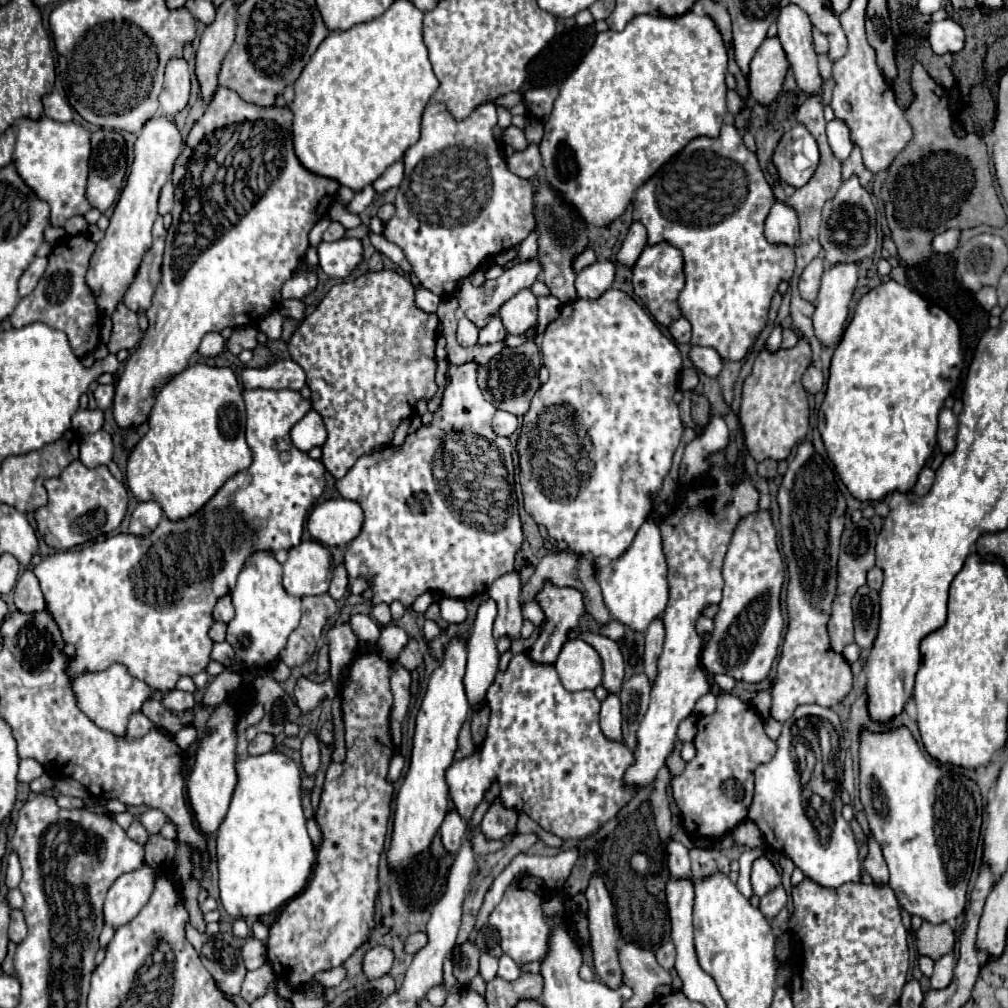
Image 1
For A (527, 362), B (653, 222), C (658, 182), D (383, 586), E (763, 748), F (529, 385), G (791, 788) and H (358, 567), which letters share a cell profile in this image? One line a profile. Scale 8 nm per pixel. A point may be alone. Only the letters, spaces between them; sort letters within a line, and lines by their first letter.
A F
B C
D H
E
G

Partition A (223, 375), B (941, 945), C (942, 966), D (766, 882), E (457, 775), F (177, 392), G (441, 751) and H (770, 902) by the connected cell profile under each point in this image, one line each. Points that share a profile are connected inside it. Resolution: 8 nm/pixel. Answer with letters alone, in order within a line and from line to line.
A F
B
C
D
E
G
H

